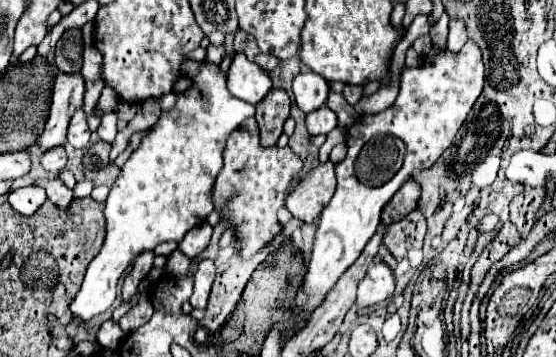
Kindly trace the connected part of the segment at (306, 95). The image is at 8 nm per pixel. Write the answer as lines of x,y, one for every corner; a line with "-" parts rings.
299,72
293,80
293,94
297,106
307,114
317,110
317,106
327,104
329,82
315,72

